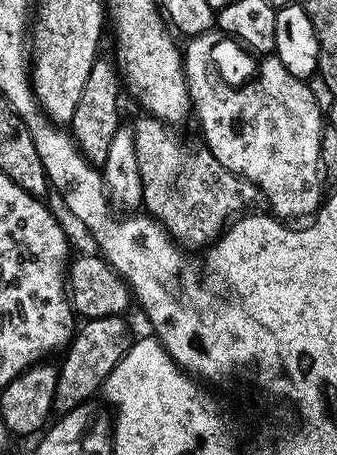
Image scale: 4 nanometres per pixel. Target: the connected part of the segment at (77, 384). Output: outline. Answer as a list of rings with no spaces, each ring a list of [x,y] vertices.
[[[109,315],[108,317],[96,317],[95,319],[87,319],[77,328],[76,334],[70,340],[65,348],[62,363],[58,370],[58,384],[56,385],[56,393],[54,394],[54,411],[65,413],[76,409],[81,403],[89,403],[95,397],[94,394],[103,390],[106,378],[112,373],[112,369],[116,369],[118,362],[126,356],[126,350],[130,348],[132,342],[132,334],[130,335],[130,327],[125,323],[122,315]]]

